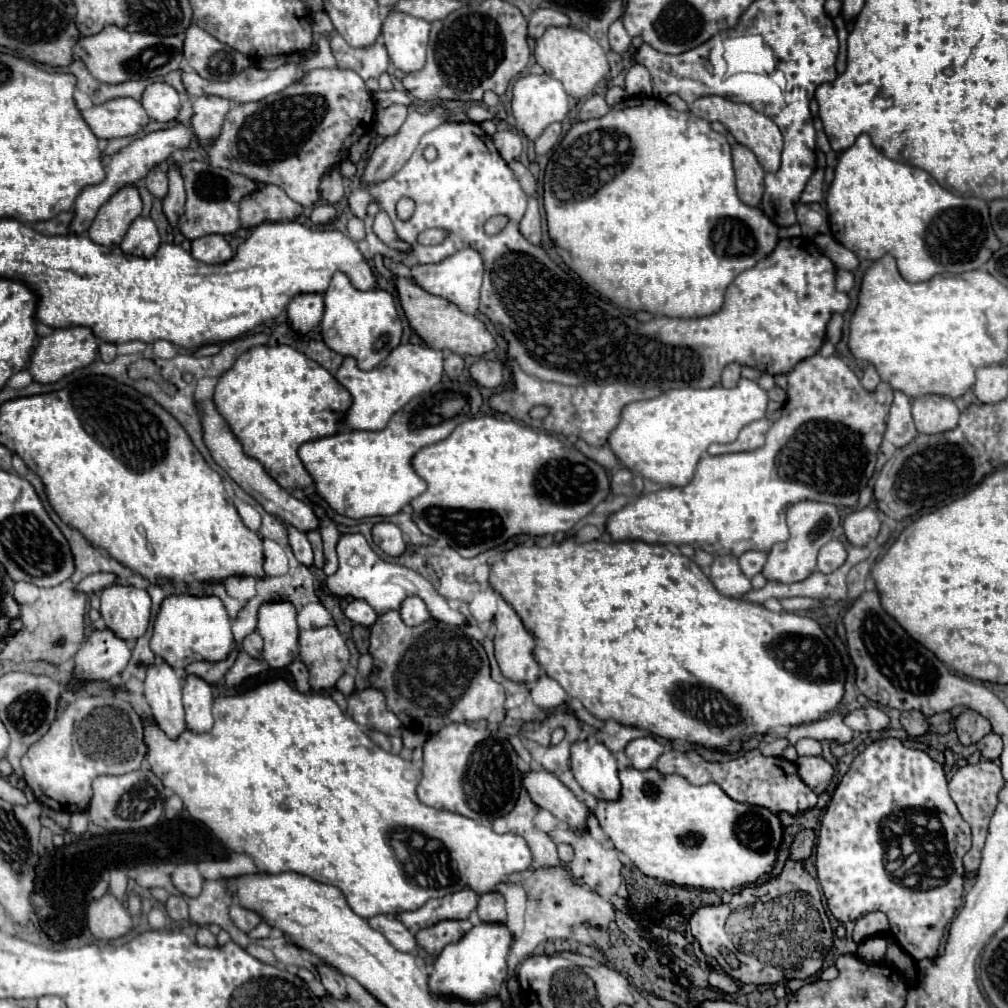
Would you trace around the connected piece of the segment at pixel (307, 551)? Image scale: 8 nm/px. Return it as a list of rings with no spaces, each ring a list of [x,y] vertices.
[[[288,526],[288,536],[290,536],[290,546],[292,546],[296,560],[310,568],[314,564],[314,556],[312,556],[312,546],[308,542],[308,536],[304,532],[298,532],[296,528],[290,528],[290,526]]]

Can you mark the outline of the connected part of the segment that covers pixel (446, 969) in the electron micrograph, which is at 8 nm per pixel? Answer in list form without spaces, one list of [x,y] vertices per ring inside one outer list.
[[[478,924],[458,944],[448,944],[434,962],[434,972],[428,978],[430,992],[434,996],[458,998],[462,1002],[476,1004],[480,1000],[496,998],[502,982],[506,980],[506,956],[512,944],[512,936],[504,924]]]

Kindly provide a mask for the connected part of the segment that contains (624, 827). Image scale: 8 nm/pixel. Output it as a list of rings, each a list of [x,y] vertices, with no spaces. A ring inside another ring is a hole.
[[[626,768],[620,772],[620,782],[620,800],[600,800],[594,808],[594,816],[598,818],[602,830],[614,842],[614,846],[624,852],[642,874],[658,878],[662,882],[670,882],[674,886],[736,890],[754,884],[758,878],[772,872],[778,860],[778,848],[782,844],[784,826],[778,814],[770,812],[768,808],[736,802],[718,784],[692,786],[682,776],[664,776],[656,768],[648,768],[642,772],[636,768]]]

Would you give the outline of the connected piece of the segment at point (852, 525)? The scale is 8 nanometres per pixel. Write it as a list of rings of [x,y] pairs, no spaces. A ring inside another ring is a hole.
[[[872,508],[856,510],[844,518],[842,528],[852,546],[868,546],[880,532],[880,516]]]

